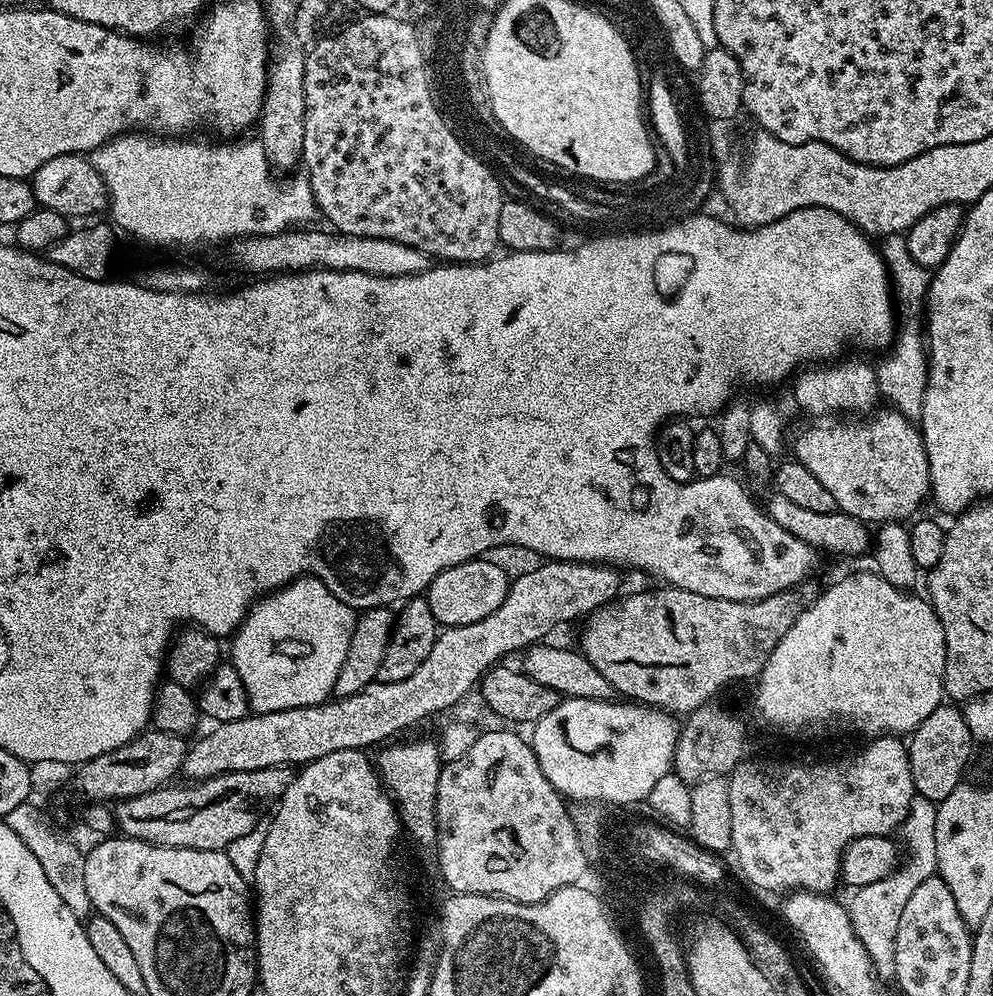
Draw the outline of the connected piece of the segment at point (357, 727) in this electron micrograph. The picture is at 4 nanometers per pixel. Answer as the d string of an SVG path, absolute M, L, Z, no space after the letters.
M548 560L540 562L537 568L532 568L529 572L524 572L520 577L513 579L508 585L508 593L502 602L502 606L498 606L498 610L494 610L494 614L486 614L486 618L482 618L482 622L470 622L466 626L454 626L453 628L444 628L437 635L434 646L430 650L430 654L426 654L422 666L418 666L418 670L414 670L414 674L410 674L410 678L402 678L402 682L382 682L375 679L371 684L366 685L362 690L358 690L358 694L350 694L349 696L341 696L339 698L329 698L323 704L315 704L314 706L306 706L305 708L291 708L290 710L282 710L281 712L257 712L250 714L246 718L242 718L238 722L226 722L225 724L216 724L213 732L208 732L195 745L189 747L186 758L184 759L184 767L182 769L183 779L188 782L199 782L208 780L212 776L221 776L227 772L245 772L246 770L266 770L267 768L283 768L285 766L303 766L305 764L313 764L318 758L326 758L326 754L334 754L338 750L350 750L358 748L368 750L371 744L375 746L383 745L385 742L391 741L399 732L404 732L407 728L412 728L415 724L423 722L427 716L432 716L435 712L444 712L447 708L452 708L468 691L477 687L478 681L489 668L499 665L503 656L508 656L511 652L519 653L525 648L531 648L534 644L539 644L555 630L559 624L568 624L571 620L579 621L581 618L587 618L593 612L597 612L599 608L605 607L617 599L616 591L620 588L620 575L622 575L619 567L610 564L580 564L576 560Z

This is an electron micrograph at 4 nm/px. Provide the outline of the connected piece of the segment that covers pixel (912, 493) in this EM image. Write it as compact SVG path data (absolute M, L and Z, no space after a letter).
M880 411L867 418L845 419L845 424L812 424L797 434L794 452L795 460L834 494L837 509L868 526L915 517L930 492L926 446L919 427L901 412Z

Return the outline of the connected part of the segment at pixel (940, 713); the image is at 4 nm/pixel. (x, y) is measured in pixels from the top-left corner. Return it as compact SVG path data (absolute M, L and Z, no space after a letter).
M944 702L934 710L934 714L930 714L930 718L926 718L926 722L919 724L916 731L911 733L906 747L917 797L939 802L948 797L965 779L964 771L968 768L974 741L970 726L966 726L963 711L951 703Z

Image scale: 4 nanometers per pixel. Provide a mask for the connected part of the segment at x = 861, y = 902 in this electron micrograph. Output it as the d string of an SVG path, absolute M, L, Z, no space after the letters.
M912 866L904 872L904 878L898 882L892 875L878 882L870 882L866 886L855 889L851 893L852 901L847 901L848 917L854 926L854 934L866 946L866 954L872 960L877 977L895 977L894 970L894 938L898 938L898 922L902 918L902 909L910 899L910 894L921 882L926 882L925 876L916 872Z

